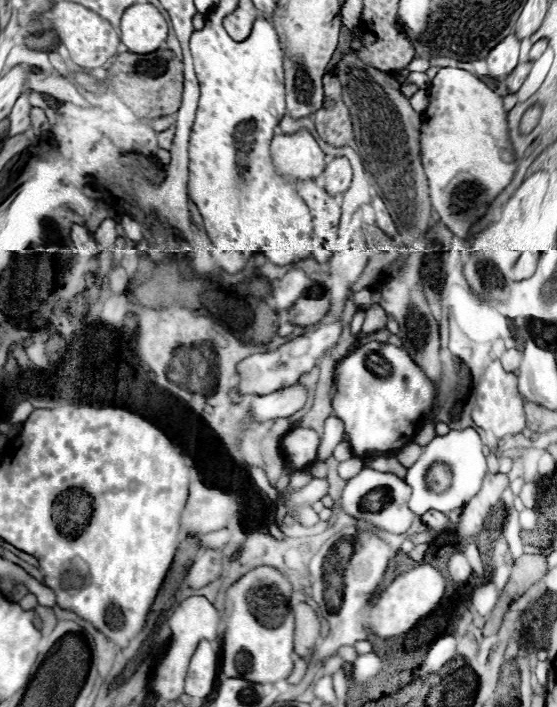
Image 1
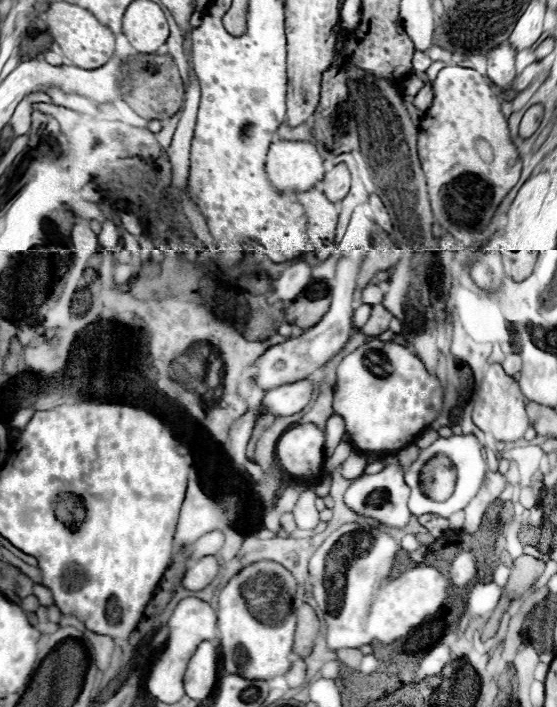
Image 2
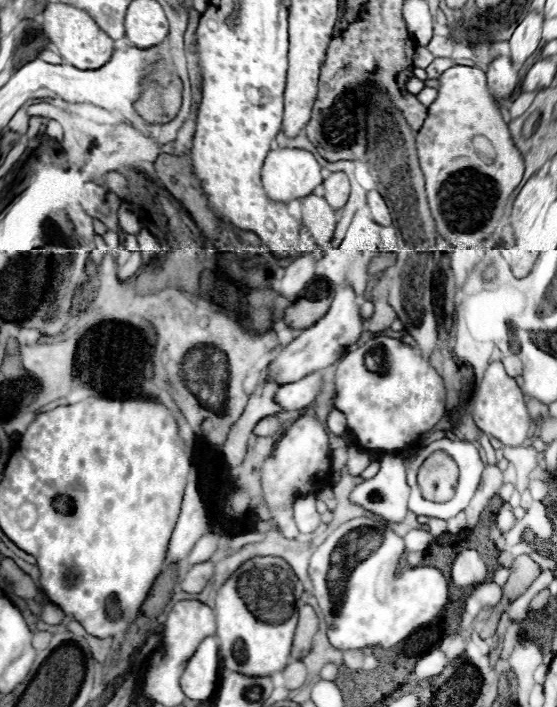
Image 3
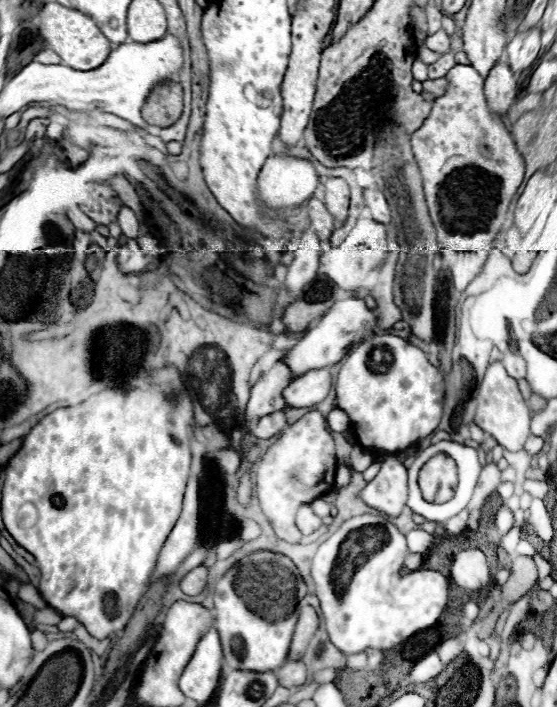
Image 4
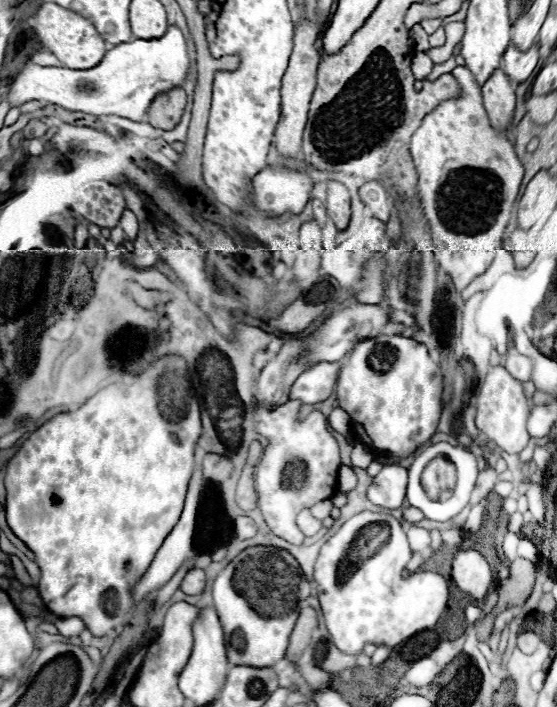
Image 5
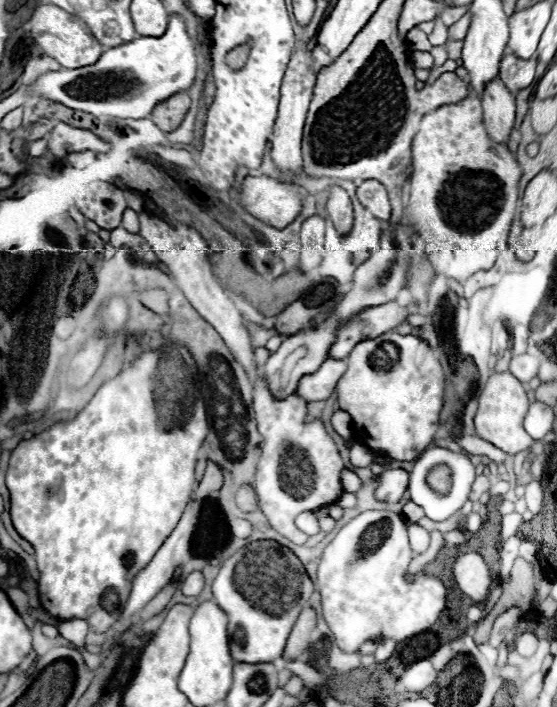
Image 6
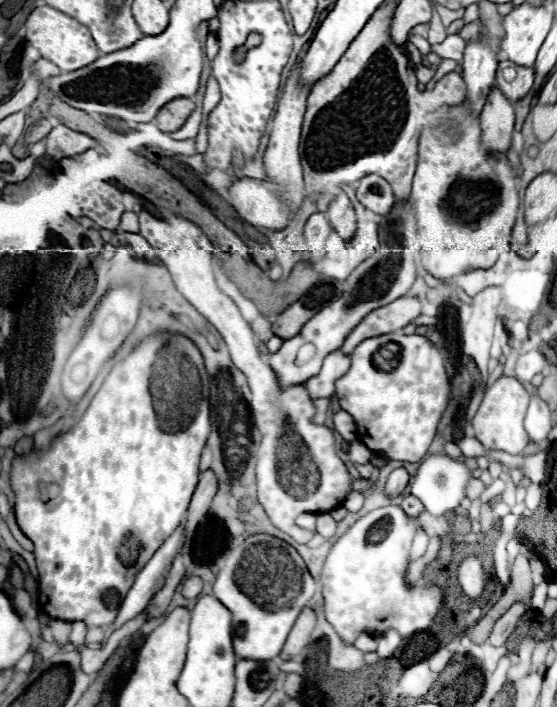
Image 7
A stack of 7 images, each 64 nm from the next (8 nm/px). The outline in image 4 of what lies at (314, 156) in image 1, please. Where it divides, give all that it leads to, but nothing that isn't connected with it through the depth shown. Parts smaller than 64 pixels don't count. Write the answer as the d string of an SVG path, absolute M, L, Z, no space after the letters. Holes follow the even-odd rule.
M270 154L258 176L260 198L266 206L288 208L304 204L320 184L312 160Z

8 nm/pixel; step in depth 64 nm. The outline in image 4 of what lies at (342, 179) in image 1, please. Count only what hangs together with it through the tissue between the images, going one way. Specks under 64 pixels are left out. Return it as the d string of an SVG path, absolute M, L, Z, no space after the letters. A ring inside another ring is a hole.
M328 178L324 186L326 186L324 202L326 202L330 214L338 220L338 224L342 224L348 216L348 198L350 198L348 184L342 178Z

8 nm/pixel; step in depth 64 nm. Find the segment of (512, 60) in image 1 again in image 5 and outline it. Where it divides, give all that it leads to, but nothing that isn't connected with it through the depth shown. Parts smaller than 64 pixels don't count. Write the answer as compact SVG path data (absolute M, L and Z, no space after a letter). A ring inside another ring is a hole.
M502 68L494 70L494 74L484 82L482 98L492 126L504 132L514 114L516 96L514 96L514 84Z

